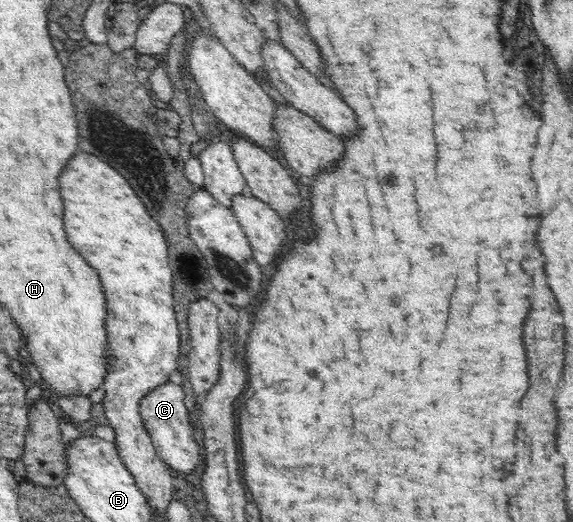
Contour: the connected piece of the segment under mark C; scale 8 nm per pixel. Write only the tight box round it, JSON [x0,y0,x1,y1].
[140,381,200,471]

